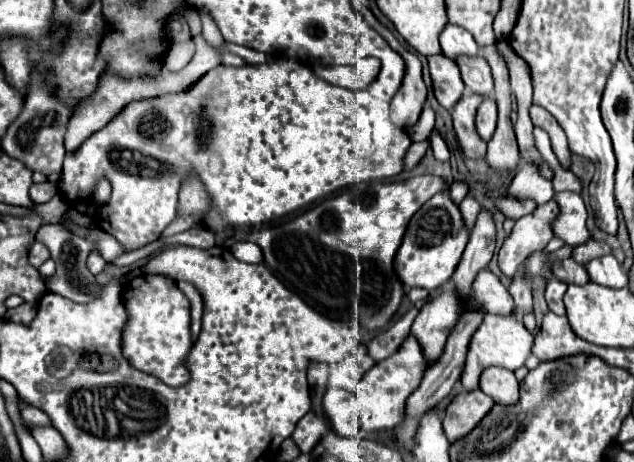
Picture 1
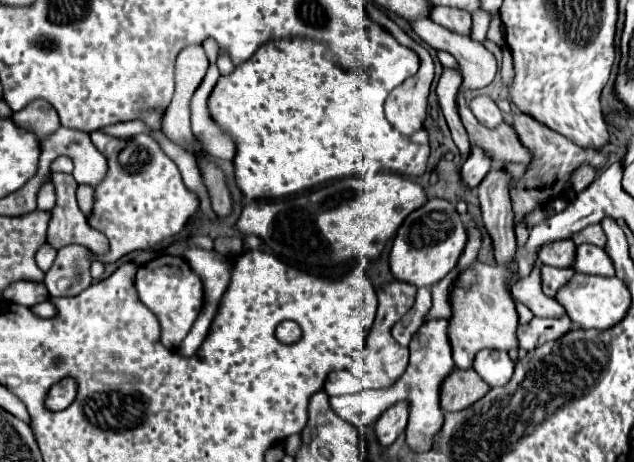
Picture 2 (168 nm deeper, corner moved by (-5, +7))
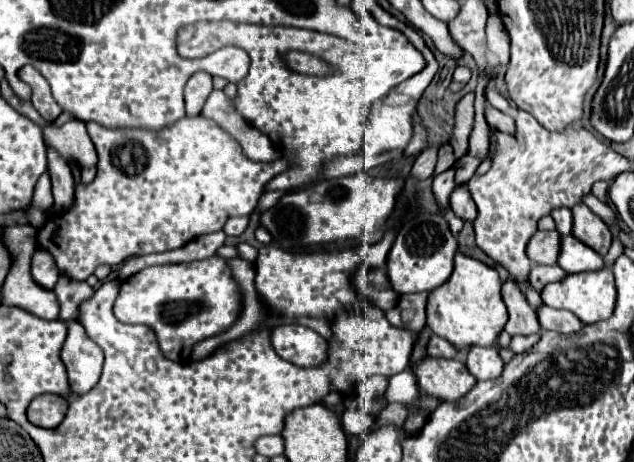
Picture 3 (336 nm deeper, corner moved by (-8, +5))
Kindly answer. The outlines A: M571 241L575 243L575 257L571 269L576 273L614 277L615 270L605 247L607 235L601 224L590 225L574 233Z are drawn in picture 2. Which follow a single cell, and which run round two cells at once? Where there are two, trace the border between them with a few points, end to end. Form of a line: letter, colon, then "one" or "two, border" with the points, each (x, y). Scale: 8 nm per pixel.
A: two, border (575, 246), (578, 243), (585, 242), (602, 247)

